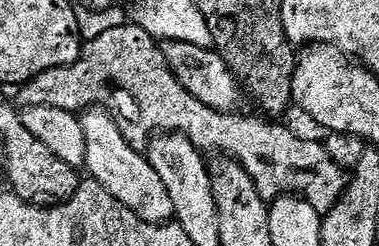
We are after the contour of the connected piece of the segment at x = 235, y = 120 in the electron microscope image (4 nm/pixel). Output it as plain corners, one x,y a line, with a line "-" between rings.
134,24
110,28
96,39
88,41
77,61
61,68
49,68
49,72
41,72
33,80
23,83
18,94
18,105
23,108
44,106
61,108
70,114
79,114
91,109
92,106
104,107
111,111
121,136
125,136
127,143
140,152
146,151
151,139
160,132
186,134
190,142
201,152
212,150
212,155
233,158
239,162
253,180
259,195
268,204
274,202
276,198
298,196
313,204
313,208
326,212
338,204
349,181
343,167
331,159
322,141
310,142
309,139
294,134
289,127
279,126
283,124
263,116
242,118
239,112
210,110
208,106
201,104
201,100
185,92
177,76
173,76
163,55
162,45
157,39
149,36
145,28

